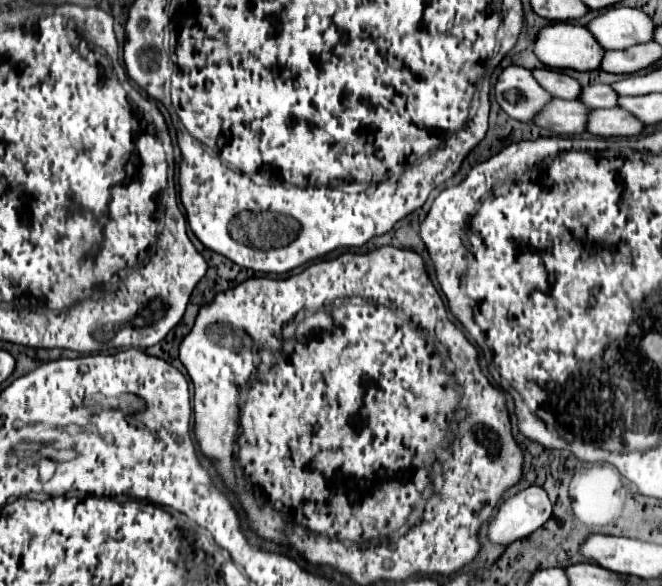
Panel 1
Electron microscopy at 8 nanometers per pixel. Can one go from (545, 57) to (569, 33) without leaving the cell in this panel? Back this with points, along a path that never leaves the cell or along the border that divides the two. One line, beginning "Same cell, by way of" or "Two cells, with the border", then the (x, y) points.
Same cell, by way of (558, 45)

